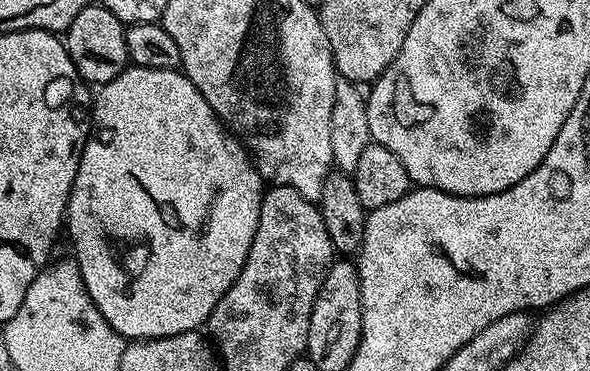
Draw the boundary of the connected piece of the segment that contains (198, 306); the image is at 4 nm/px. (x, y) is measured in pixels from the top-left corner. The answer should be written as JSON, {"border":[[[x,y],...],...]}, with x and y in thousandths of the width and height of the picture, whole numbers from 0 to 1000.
{"border":[[[237,175],[208,186],[205,202],[198,202],[159,253],[151,323],[158,356],[144,385],[131,472],[124,482],[110,588],[112,636],[115,628],[127,658],[124,701],[134,712],[137,752],[144,763],[151,806],[158,806],[164,838],[171,838],[178,871],[185,871],[185,881],[192,881],[192,892],[198,892],[210,914],[222,919],[303,903],[307,895],[327,895],[349,879],[361,827],[368,827],[381,784],[395,774],[402,741],[408,741],[408,720],[415,720],[429,633],[436,633],[436,590],[442,580],[449,491],[432,458],[427,415],[397,356],[381,345],[361,288],[354,288],[347,256],[341,256],[341,245],[334,245],[327,221],[303,186],[261,186]]]}

